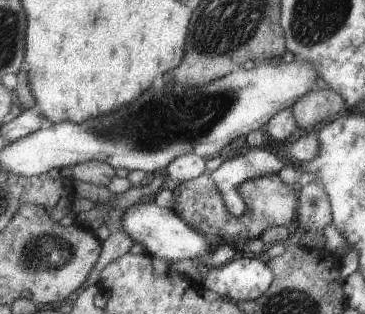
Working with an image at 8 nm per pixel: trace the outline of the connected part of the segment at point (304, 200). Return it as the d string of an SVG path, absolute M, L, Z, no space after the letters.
M308 183L298 187L298 207L301 221L296 226L302 226L304 231L321 232L324 225L331 223L329 201L321 185Z

